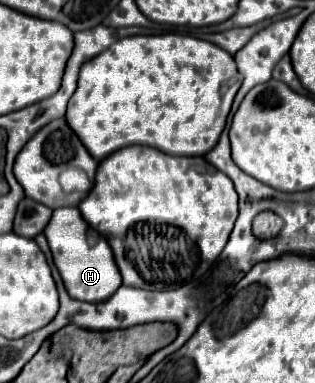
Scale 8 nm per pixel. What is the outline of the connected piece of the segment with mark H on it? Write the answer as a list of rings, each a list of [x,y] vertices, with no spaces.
[[[79,208],[53,210],[53,218],[45,228],[45,236],[53,252],[53,262],[71,298],[83,302],[103,302],[111,298],[123,284],[117,264],[113,262],[113,252],[109,250],[109,244],[81,218]]]

